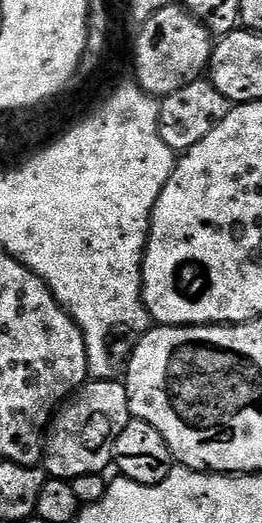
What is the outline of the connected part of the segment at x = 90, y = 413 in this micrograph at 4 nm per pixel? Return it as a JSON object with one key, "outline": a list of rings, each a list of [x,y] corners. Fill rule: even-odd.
{"outline":[[[89,379],[86,380],[85,384],[73,394],[72,397],[68,398],[58,408],[57,412],[53,414],[49,428],[45,434],[45,444],[43,446],[43,468],[50,478],[53,479],[72,479],[79,475],[91,475],[92,473],[104,474],[105,468],[110,468],[113,465],[113,452],[115,451],[115,439],[119,439],[119,435],[123,435],[123,427],[127,427],[127,423],[131,419],[129,411],[129,400],[127,399],[127,391],[125,390],[124,384],[117,379]]]}

